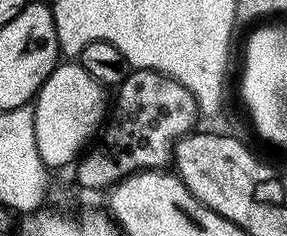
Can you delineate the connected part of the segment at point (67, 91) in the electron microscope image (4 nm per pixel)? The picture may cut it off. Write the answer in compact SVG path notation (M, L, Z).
M61 62L56 65L31 105L34 142L38 142L38 154L45 169L64 168L68 163L69 167L93 143L106 120L104 95L104 85L90 78L79 62Z

